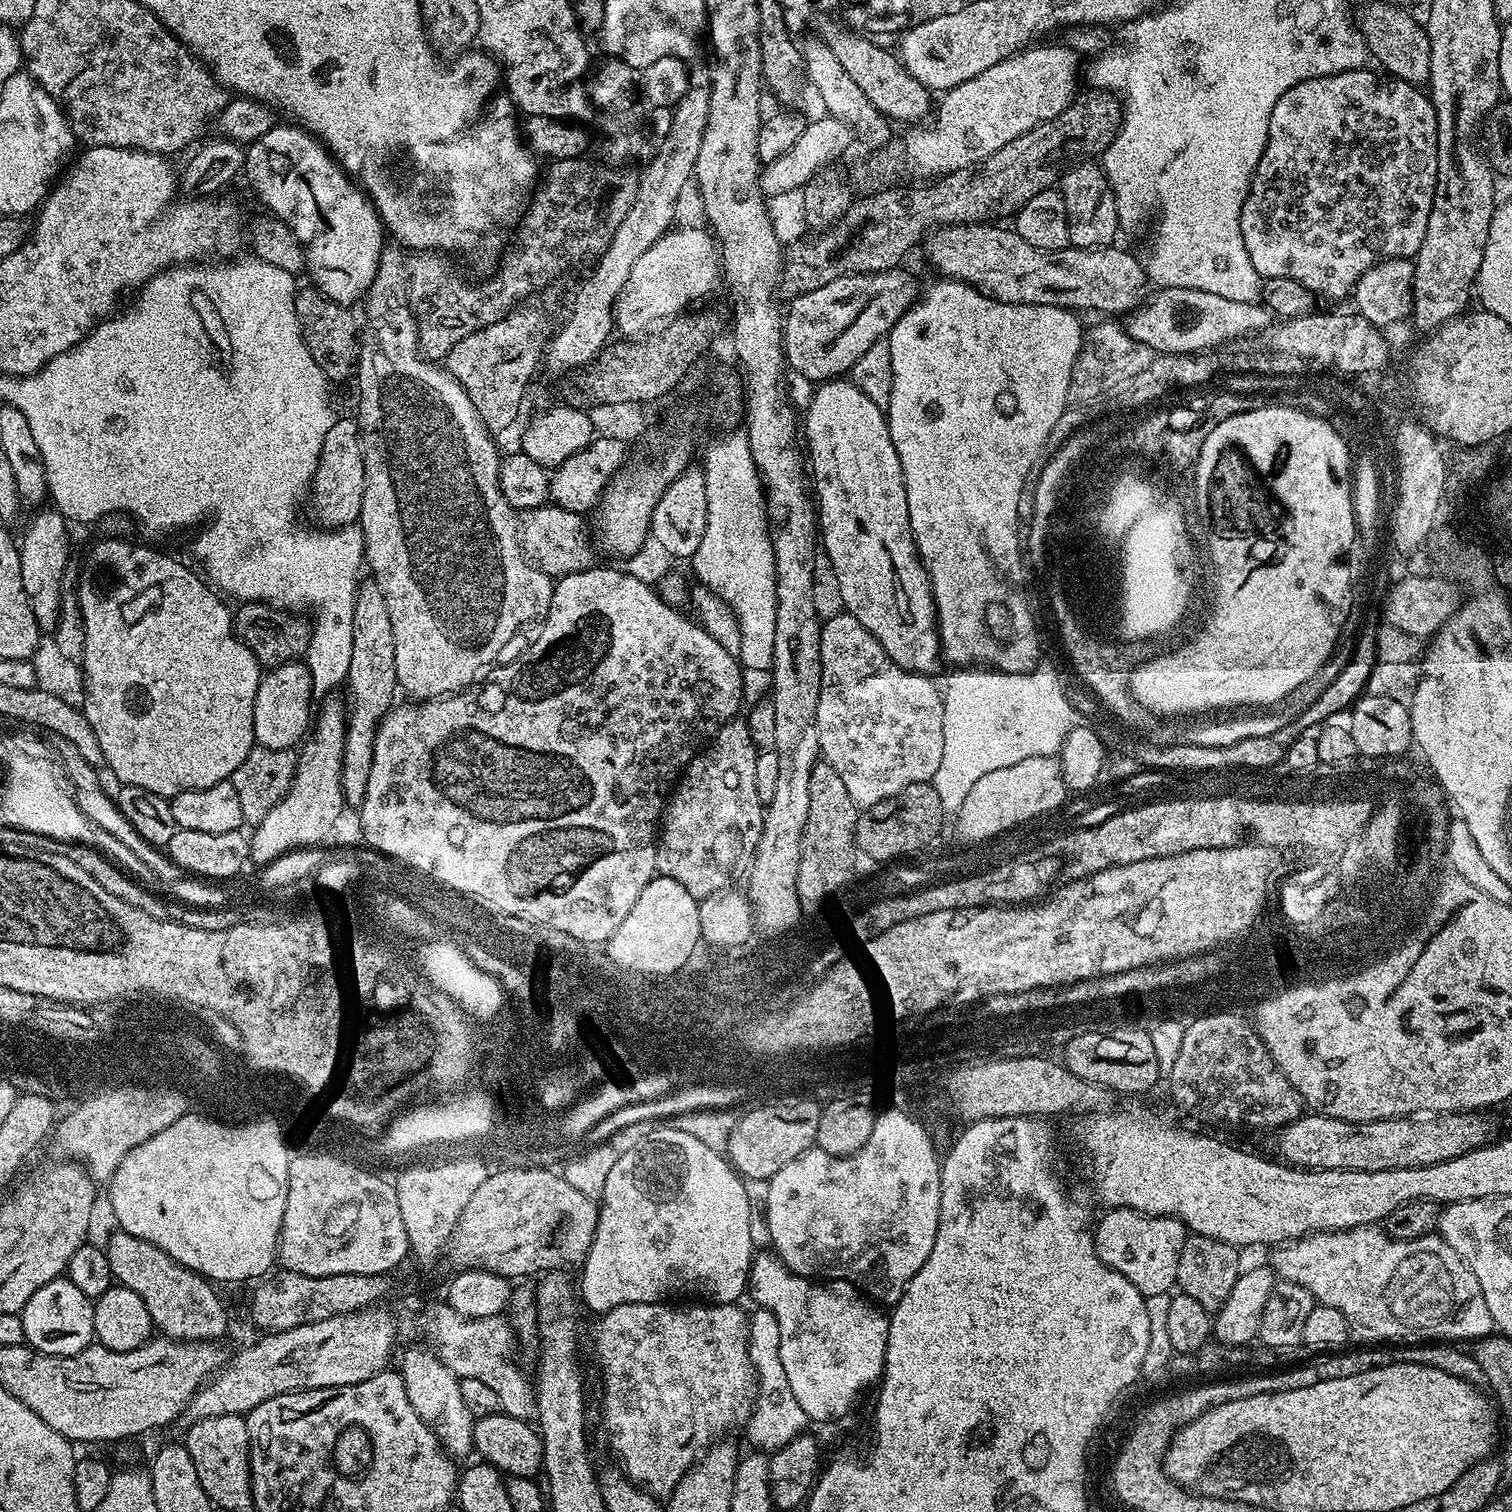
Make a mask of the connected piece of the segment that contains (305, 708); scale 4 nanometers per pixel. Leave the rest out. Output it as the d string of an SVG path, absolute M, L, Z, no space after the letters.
M307 663L279 664L277 668L265 671L261 675L258 694L254 698L256 744L270 750L295 749L309 735L310 725L314 720L312 703L312 679Z

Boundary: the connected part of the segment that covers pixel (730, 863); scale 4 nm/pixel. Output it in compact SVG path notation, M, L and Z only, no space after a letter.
M747 719L727 720L706 747L693 755L664 805L662 823L658 828L656 871L661 876L682 882L682 886L686 886L686 890L694 897L703 898L715 892L723 892L733 883L732 871L735 870L736 863L744 855L747 857L756 851L766 811L765 805L760 803L754 783L757 755Z

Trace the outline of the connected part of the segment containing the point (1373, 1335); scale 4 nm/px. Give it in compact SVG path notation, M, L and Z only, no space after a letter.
M1376 1226L1367 1228L1348 1228L1345 1232L1313 1232L1310 1236L1301 1236L1300 1239L1279 1245L1270 1261L1270 1267L1280 1280L1289 1280L1306 1290L1310 1290L1313 1301L1334 1306L1349 1322L1351 1331L1356 1332L1364 1340L1389 1340L1397 1346L1405 1345L1425 1345L1429 1342L1462 1342L1469 1340L1475 1342L1486 1336L1493 1335L1494 1325L1490 1318L1490 1309L1486 1306L1486 1298L1482 1298L1482 1286L1478 1286L1478 1278L1468 1269L1467 1262L1457 1254L1451 1246L1446 1243L1443 1236L1433 1234L1414 1238L1413 1240L1396 1240L1387 1232Z

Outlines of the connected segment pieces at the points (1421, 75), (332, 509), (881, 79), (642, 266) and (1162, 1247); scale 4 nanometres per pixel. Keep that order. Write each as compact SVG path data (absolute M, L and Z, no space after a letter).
M1372 4L1358 20L1360 33L1368 43L1373 61L1381 64L1383 71L1397 80L1417 86L1427 85L1430 78L1430 38L1425 25L1420 24L1404 8L1392 4Z
M338 418L332 424L330 434L326 434L320 451L320 461L312 479L310 505L316 515L315 523L325 529L344 528L356 524L362 510L362 490L364 489L364 459L360 449L360 426L355 419Z
M839 19L837 20L818 21L815 35L823 40L826 46L830 46L830 50L834 50L838 62L842 62L846 74L850 74L850 78L854 78L854 82L860 87L862 94L866 94L866 98L870 98L872 105L883 116L888 117L889 121L923 121L934 108L934 100L931 100L933 97L930 95L929 89L923 88L918 80L905 70L895 51L878 46L867 35L857 34L845 27Z
M673 227L634 262L614 309L614 328L617 333L621 332L621 337L640 338L657 326L667 325L699 305L696 303L706 299L715 290L716 283L721 283L722 257L718 244L713 233L704 228Z
M1110 1208L1094 1224L1094 1239L1098 1258L1107 1268L1118 1270L1126 1282L1134 1282L1147 1297L1163 1292L1171 1293L1177 1287L1178 1254L1190 1233L1181 1220L1174 1216L1148 1216L1133 1208Z

